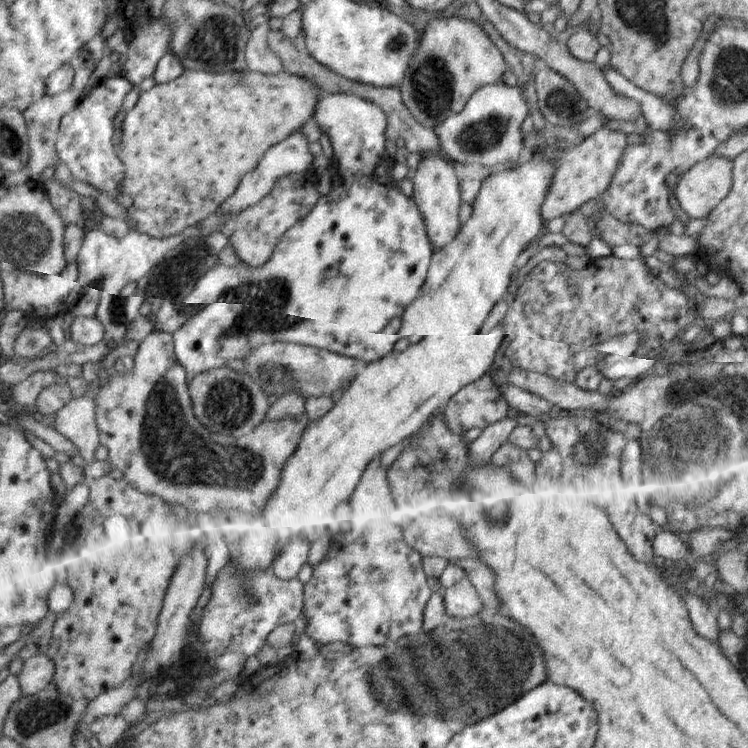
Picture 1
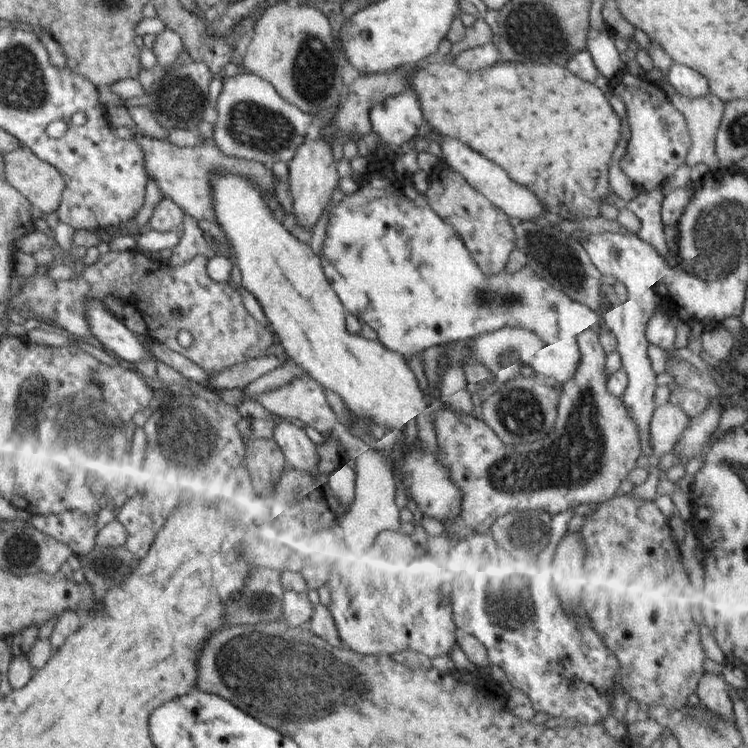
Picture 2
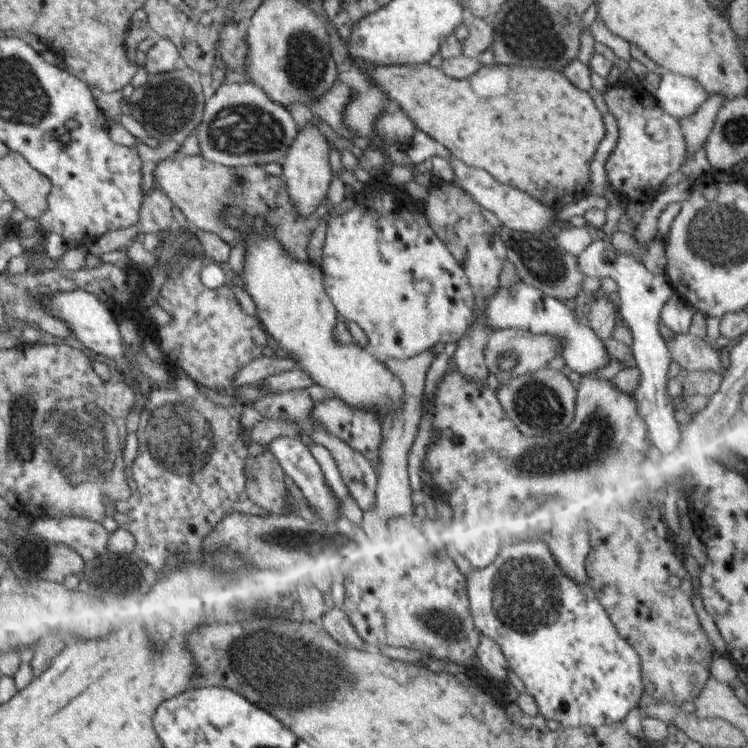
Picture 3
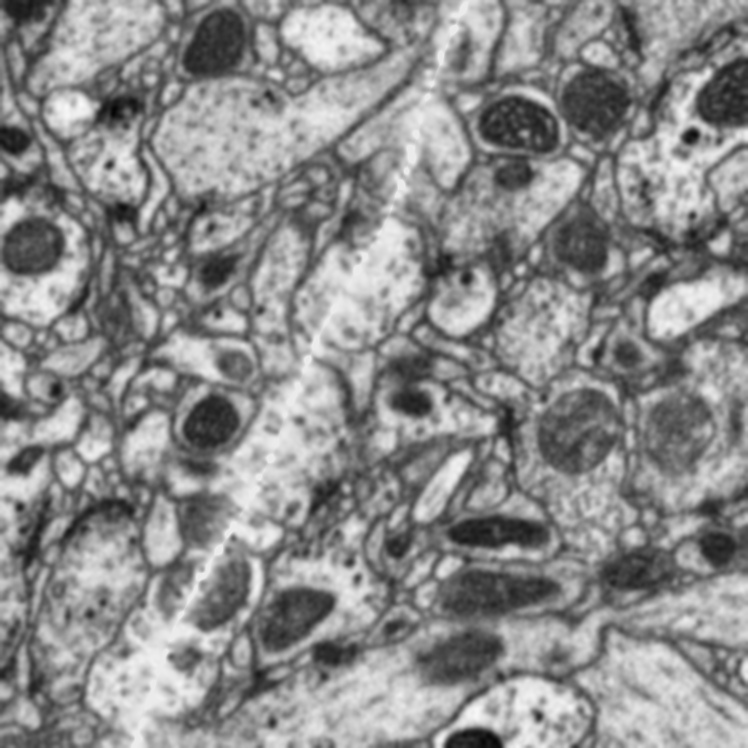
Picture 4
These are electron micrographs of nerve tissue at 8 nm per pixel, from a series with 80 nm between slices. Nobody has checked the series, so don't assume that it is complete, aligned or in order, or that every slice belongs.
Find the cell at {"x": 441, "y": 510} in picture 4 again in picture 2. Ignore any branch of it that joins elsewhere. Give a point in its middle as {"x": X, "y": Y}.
{"x": 299, "y": 453}

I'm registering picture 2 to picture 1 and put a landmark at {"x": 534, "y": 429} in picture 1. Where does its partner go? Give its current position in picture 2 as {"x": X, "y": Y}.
{"x": 237, "y": 419}

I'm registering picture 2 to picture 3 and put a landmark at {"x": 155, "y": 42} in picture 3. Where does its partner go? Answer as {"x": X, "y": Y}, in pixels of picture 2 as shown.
{"x": 164, "y": 38}

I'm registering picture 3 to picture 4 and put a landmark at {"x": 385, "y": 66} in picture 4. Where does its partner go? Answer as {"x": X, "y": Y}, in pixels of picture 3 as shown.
{"x": 368, "y": 54}

